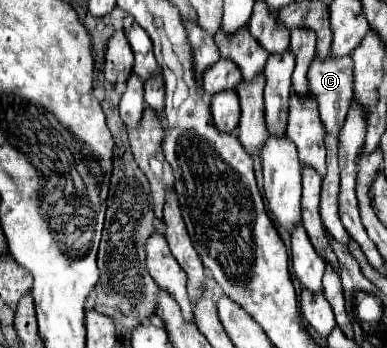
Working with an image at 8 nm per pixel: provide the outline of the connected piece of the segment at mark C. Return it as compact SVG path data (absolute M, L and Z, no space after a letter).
M351 56L343 60L313 60L309 68L309 92L319 102L319 114L327 134L339 134L353 96Z

